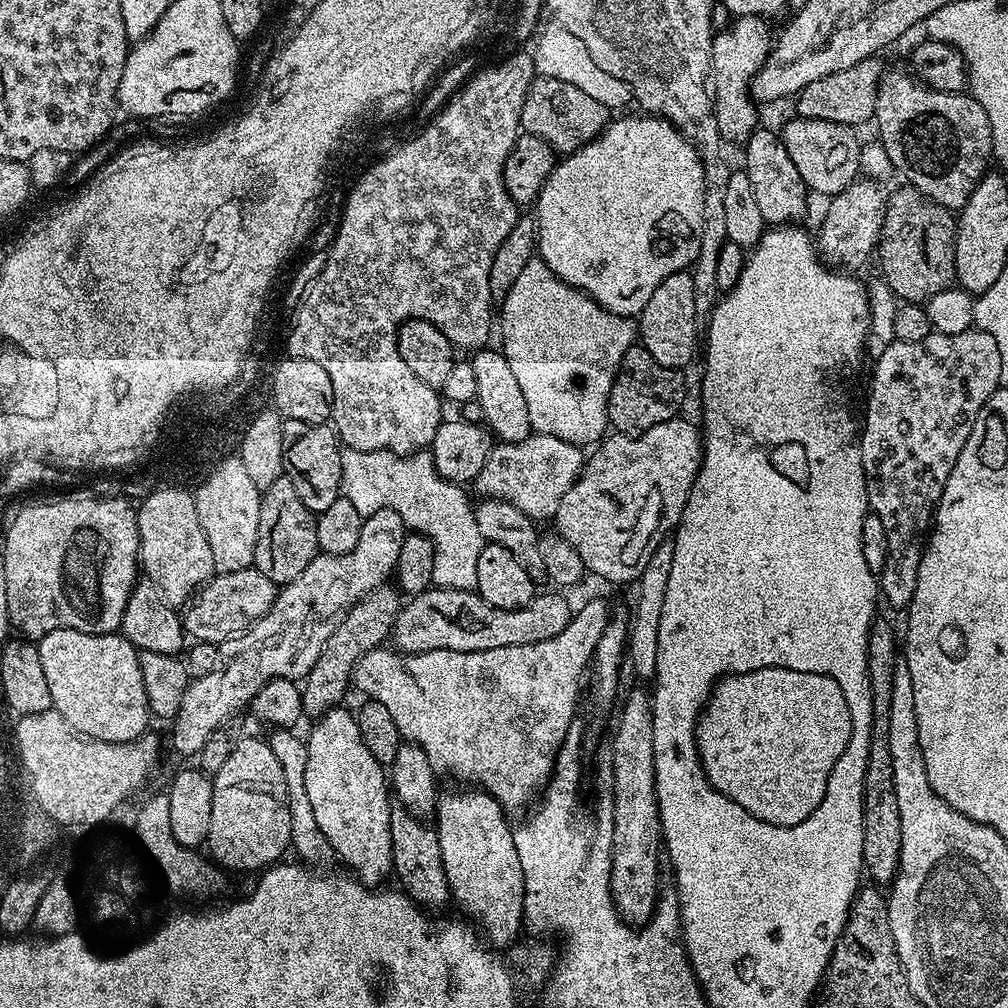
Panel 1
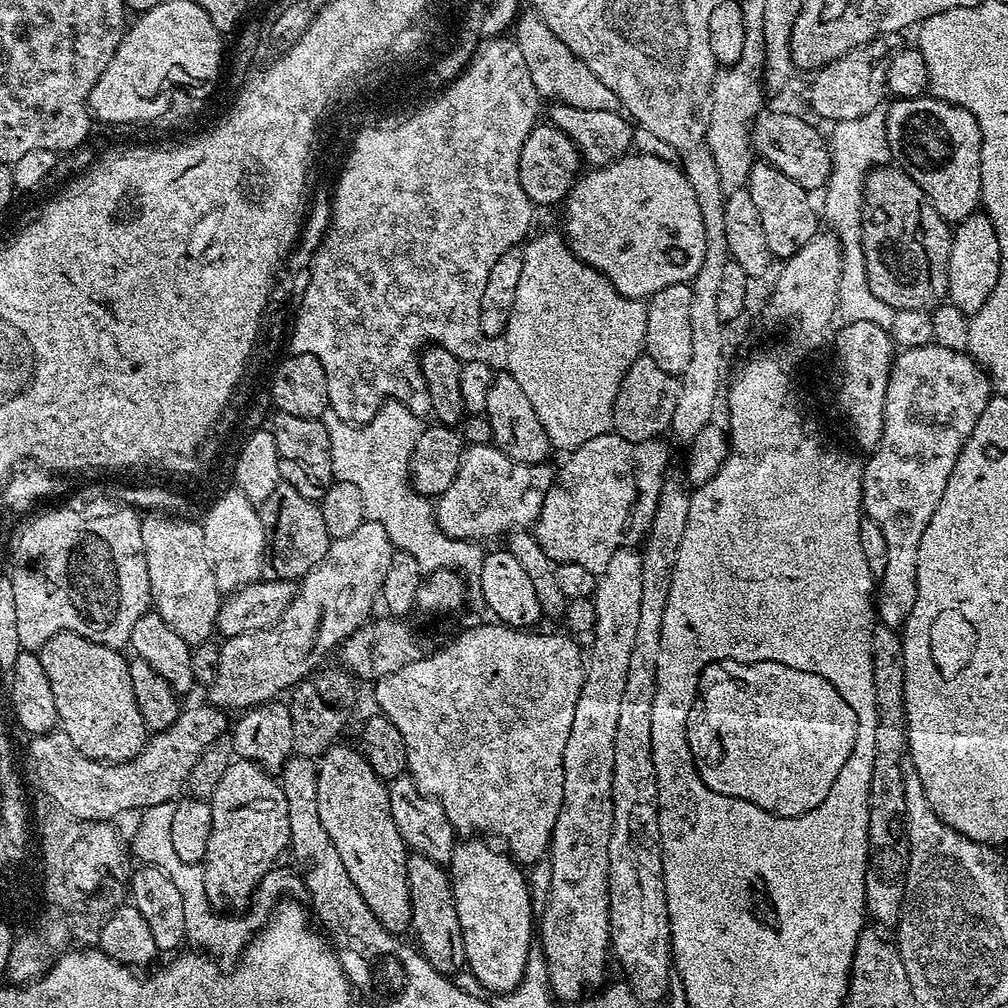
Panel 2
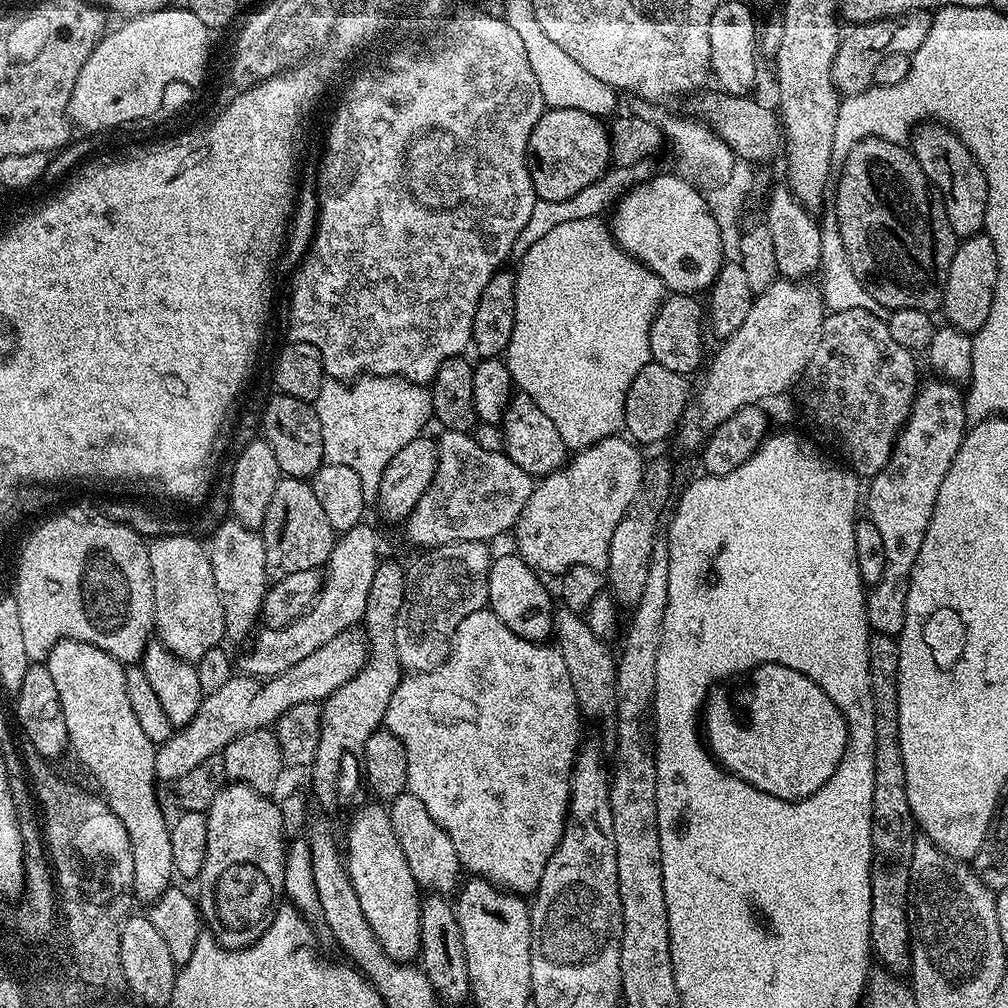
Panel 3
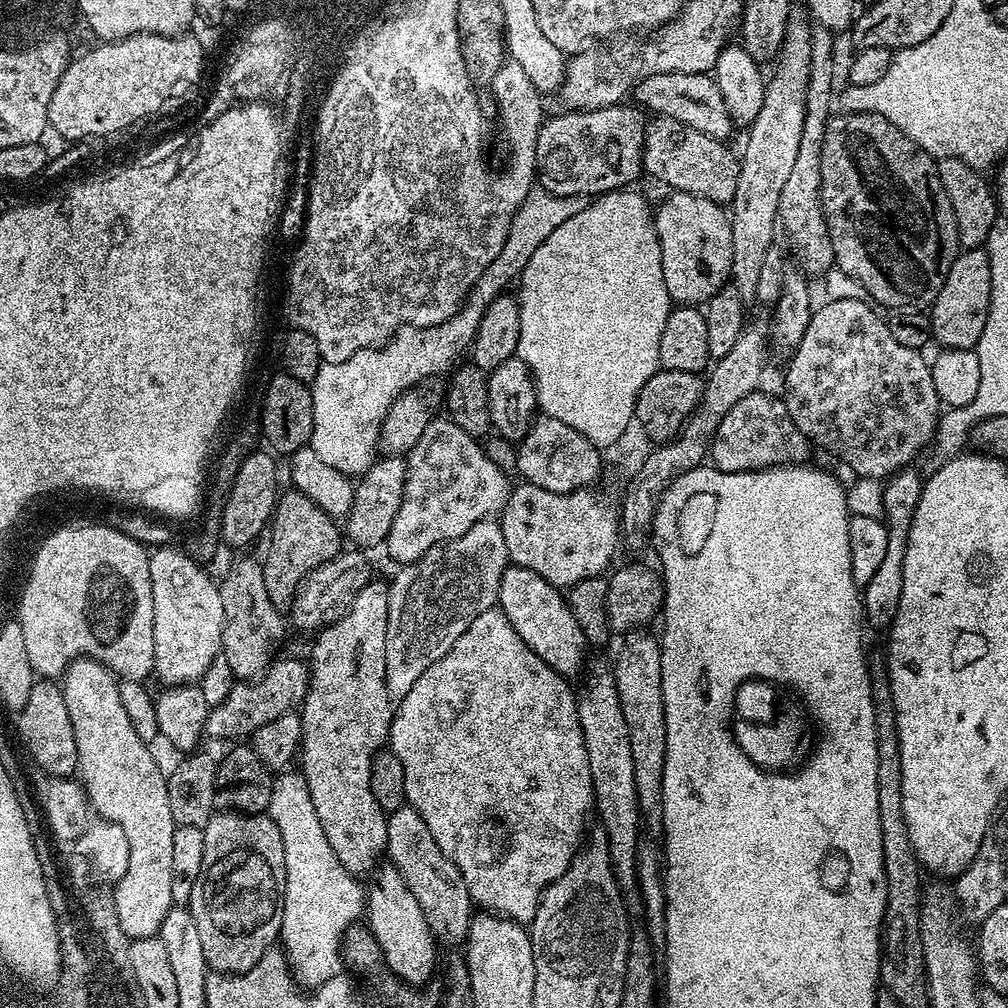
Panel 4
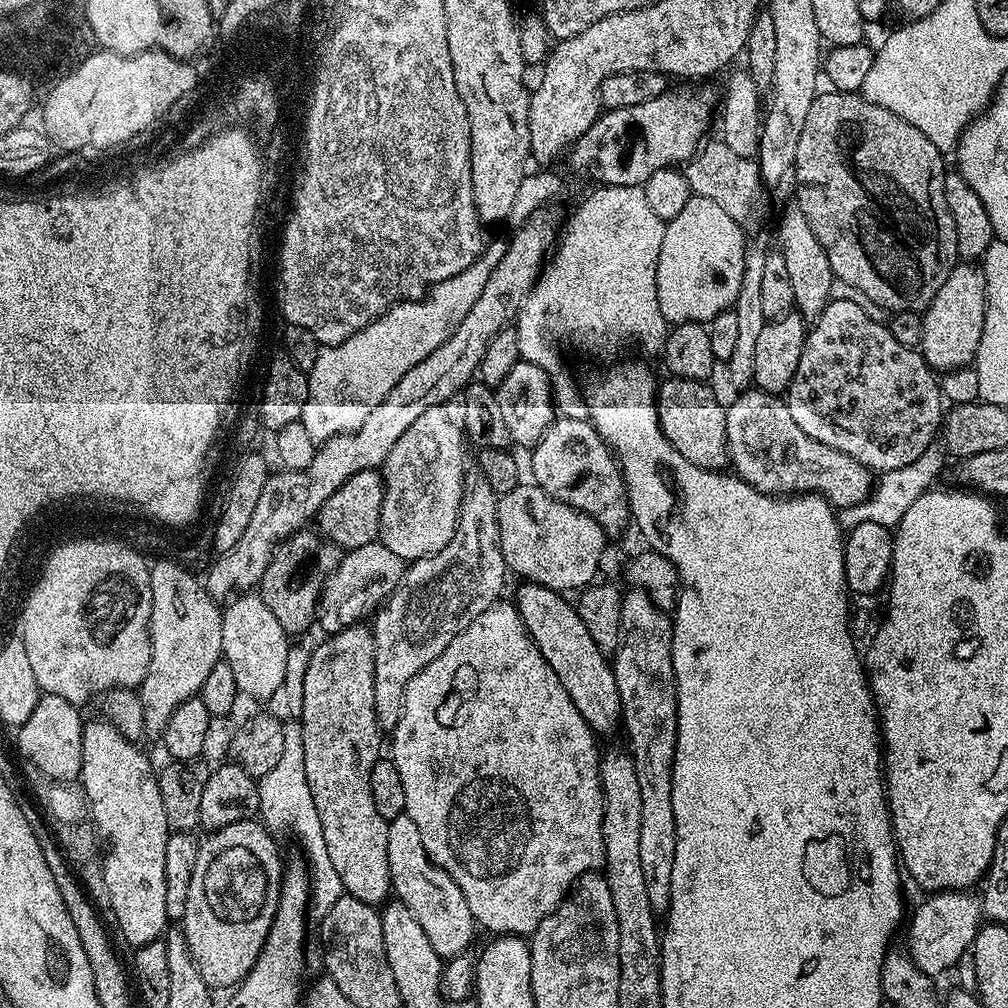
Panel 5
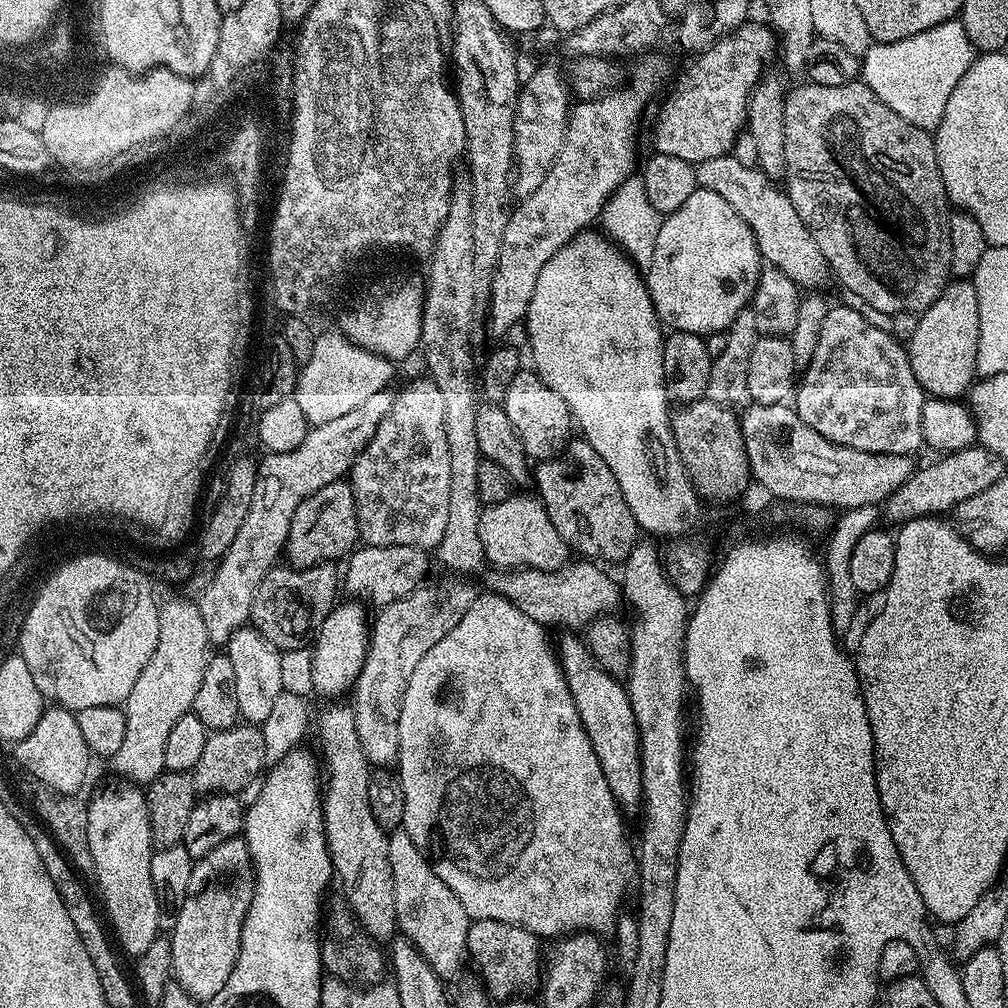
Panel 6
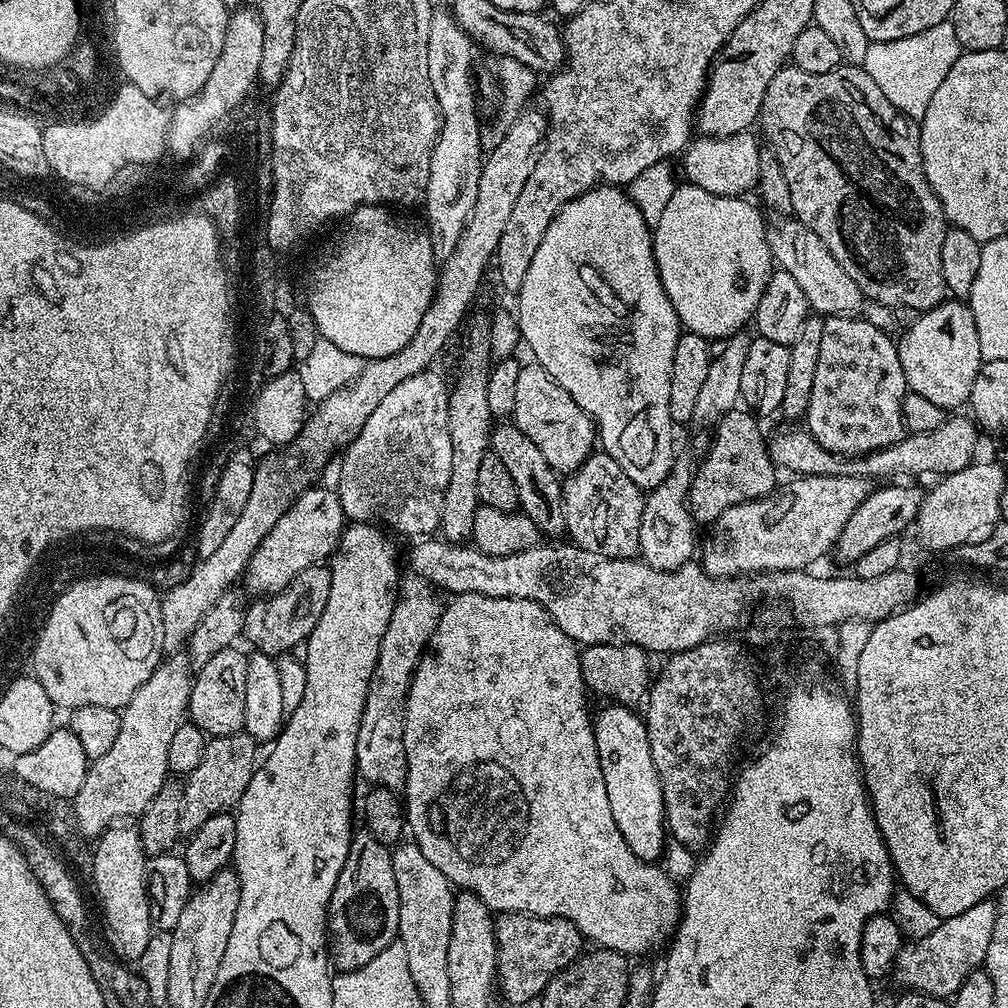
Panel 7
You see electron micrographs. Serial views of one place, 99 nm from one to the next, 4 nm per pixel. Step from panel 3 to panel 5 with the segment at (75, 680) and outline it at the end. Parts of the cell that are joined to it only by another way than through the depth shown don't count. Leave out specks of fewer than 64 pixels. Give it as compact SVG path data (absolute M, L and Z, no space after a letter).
M103 718L88 720L82 734L82 770L79 783L88 798L88 811L97 833L106 841L106 851L102 856L104 881L108 891L107 907L112 908L112 916L131 946L149 944L161 939L169 927L166 914L166 842L170 829L166 822L166 810L162 806L160 781L157 769L152 769L144 752L133 741L127 740L121 732Z

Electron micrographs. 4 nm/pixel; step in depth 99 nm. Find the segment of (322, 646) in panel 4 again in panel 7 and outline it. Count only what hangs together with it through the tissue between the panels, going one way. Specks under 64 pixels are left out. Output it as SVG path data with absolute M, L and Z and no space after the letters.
M367 830L357 831L352 837L342 874L338 874L334 894L328 903L328 954L331 967L337 973L358 970L366 966L366 962L378 958L382 950L393 947L399 934L398 882L394 878L394 862L389 845L378 842L378 838L374 838Z

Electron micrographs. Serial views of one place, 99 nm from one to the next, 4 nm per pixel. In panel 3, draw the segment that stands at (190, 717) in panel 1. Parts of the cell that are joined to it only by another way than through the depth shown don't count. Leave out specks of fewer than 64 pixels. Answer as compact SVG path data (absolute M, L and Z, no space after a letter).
M362 522L343 533L332 548L323 573L324 584L312 607L284 628L264 628L257 631L251 641L252 649L244 656L243 671L247 675L261 678L277 676L290 666L302 662L302 658L314 654L314 650L326 646L330 638L338 638L338 634L355 629L363 621L374 572L378 570L381 559L380 536L368 522Z

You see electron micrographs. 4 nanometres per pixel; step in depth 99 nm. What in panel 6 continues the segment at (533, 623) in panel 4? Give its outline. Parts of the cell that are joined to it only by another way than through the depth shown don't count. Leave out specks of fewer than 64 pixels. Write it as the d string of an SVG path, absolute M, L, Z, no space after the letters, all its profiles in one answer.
M564 634L560 644L558 640L558 655L560 668L568 682L568 689L574 698L574 706L578 706L578 716L582 718L582 726L590 738L590 746L594 746L594 754L598 754L598 762L602 762L602 774L606 774L606 782L614 794L614 798L621 805L641 803L644 786L642 784L642 770L640 769L640 734L634 710L630 706L628 689L617 677L598 663L594 654L583 639L576 634Z

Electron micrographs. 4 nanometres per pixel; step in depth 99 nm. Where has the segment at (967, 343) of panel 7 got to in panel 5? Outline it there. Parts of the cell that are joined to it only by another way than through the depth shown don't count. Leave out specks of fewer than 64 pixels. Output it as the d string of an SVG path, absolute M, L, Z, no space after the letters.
M960 262L954 270L950 270L950 278L942 282L942 290L934 294L930 306L924 309L922 342L918 351L937 373L966 368L975 361L978 342L982 342L982 326L986 318L985 298L986 278L983 267L976 262Z

